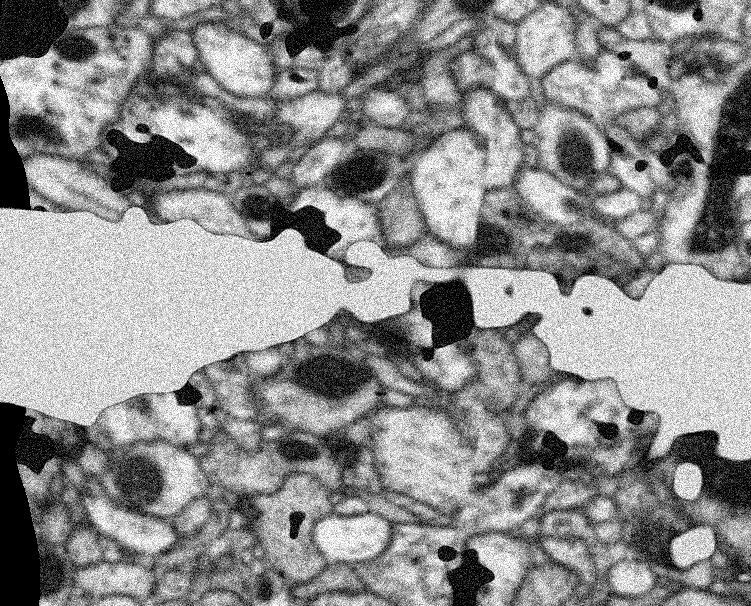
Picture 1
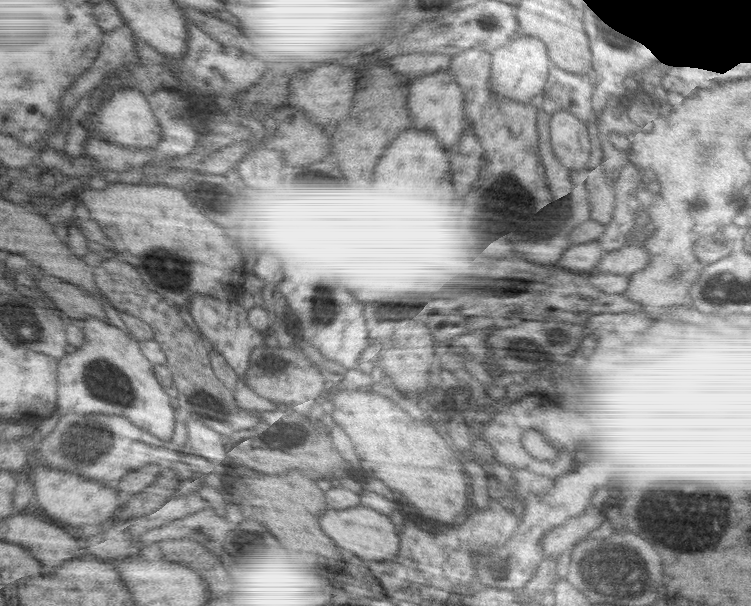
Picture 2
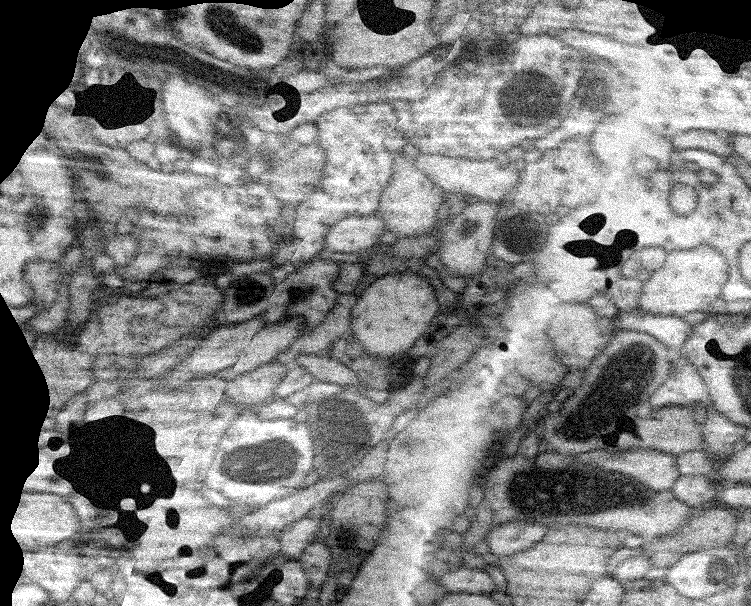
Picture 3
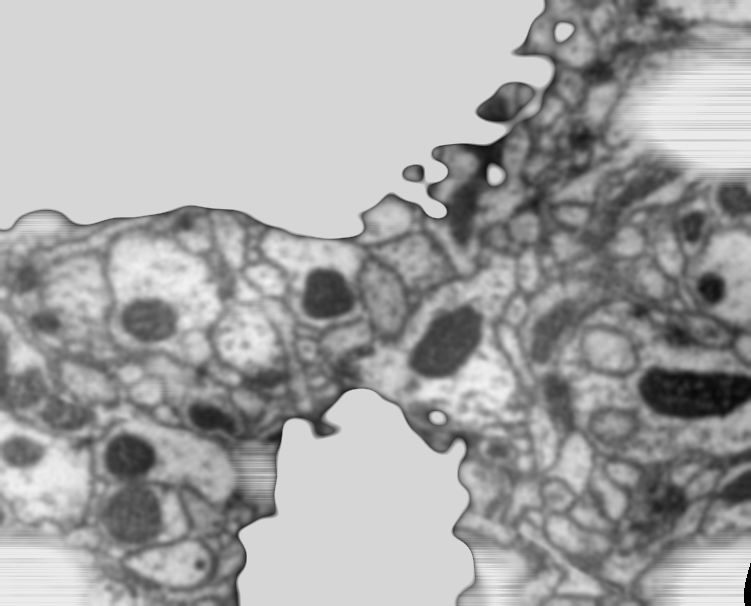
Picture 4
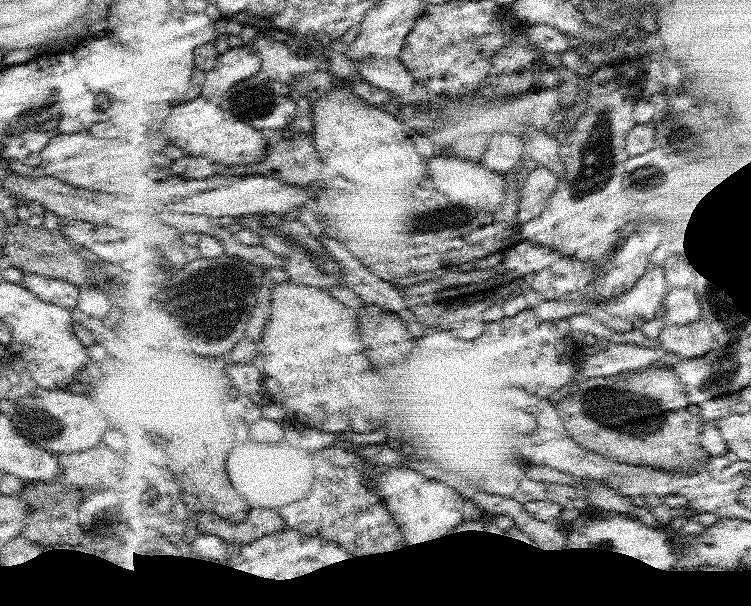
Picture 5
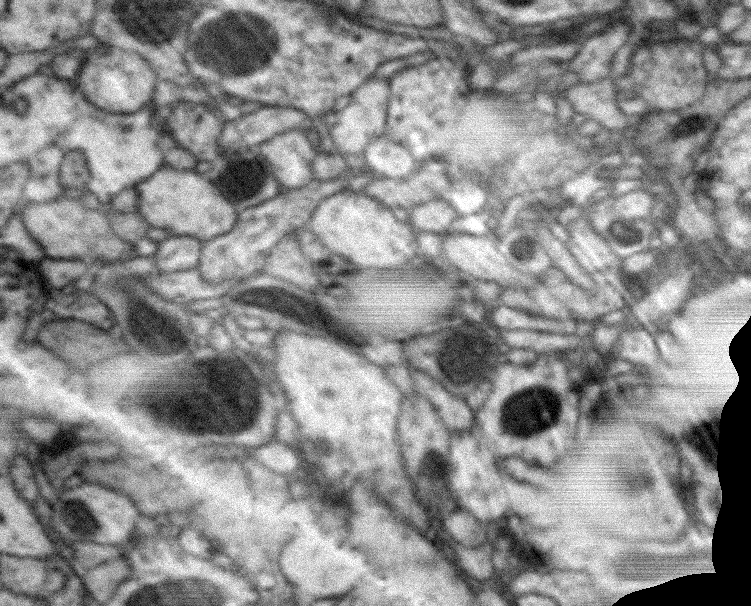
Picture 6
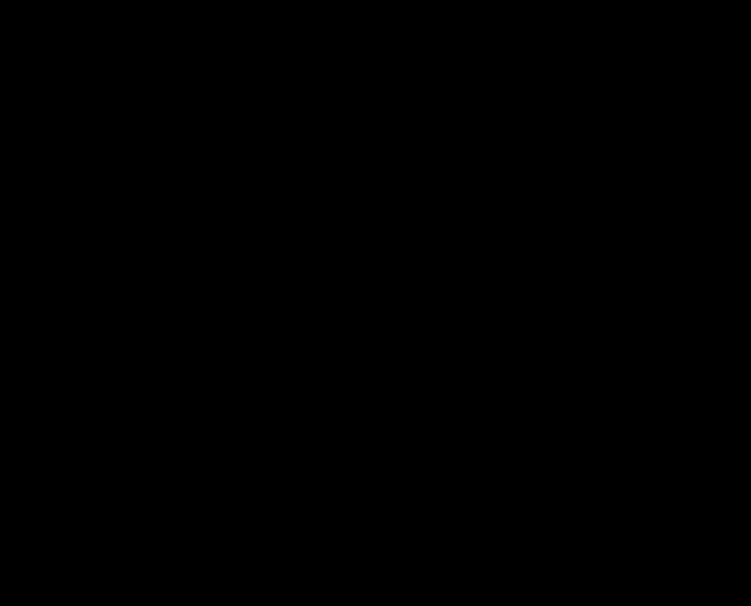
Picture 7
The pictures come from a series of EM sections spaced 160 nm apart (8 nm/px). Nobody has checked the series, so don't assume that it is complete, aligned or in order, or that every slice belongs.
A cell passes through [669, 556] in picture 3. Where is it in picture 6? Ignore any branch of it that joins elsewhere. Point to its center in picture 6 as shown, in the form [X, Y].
[150, 493]

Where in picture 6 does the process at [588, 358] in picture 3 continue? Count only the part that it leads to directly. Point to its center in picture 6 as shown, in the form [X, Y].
[174, 255]

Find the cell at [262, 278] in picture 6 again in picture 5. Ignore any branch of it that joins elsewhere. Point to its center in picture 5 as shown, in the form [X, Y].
[308, 263]

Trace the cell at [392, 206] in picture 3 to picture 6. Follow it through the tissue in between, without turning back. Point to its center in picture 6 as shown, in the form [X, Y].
[353, 128]

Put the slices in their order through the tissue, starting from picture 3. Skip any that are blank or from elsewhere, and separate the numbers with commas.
3, 6, 5, 1, 2, 4

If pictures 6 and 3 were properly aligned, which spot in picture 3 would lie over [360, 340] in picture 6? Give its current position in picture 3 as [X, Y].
[418, 405]

